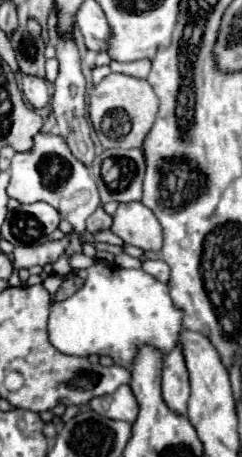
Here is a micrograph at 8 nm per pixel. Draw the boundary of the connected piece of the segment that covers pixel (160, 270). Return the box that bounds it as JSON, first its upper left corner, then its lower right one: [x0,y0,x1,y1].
[142,259,170,281]

